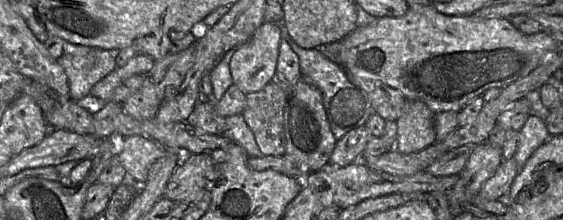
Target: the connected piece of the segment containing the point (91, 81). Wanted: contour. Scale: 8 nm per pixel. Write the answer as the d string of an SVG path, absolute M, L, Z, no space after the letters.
M65 42L63 54L57 62L68 78L70 98L79 101L87 97L94 85L117 67L119 51Z

